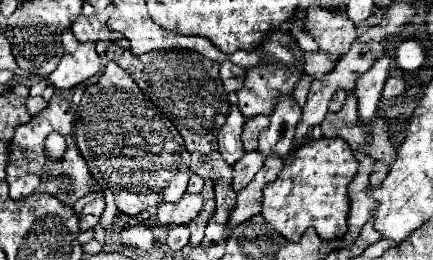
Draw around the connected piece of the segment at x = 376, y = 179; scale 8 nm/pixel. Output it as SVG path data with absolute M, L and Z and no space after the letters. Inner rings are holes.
M377 161L377 163L375 163L375 167L373 167L373 173L369 175L371 185L373 185L373 187L377 187L377 185L385 179L385 175L387 175L387 173L389 173L389 165L387 165L387 163Z

